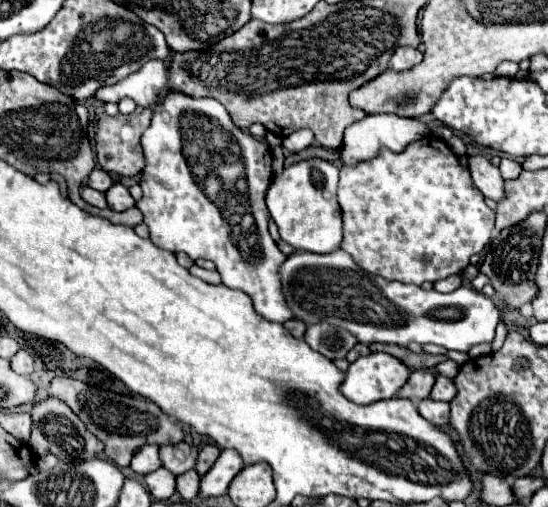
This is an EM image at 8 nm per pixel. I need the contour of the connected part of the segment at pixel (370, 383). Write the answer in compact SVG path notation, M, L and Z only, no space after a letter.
M376 352L360 356L348 366L340 392L354 404L372 404L384 398L394 398L408 376L410 370L400 360Z

